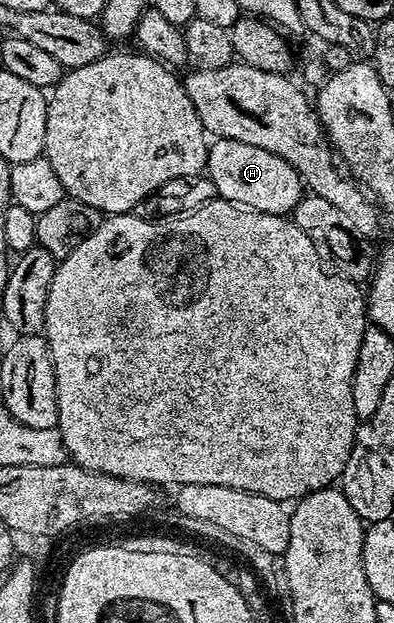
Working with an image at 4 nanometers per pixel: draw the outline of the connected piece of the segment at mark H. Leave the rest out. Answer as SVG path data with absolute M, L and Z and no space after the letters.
M218 138L210 141L205 169L215 184L218 198L247 210L289 216L303 193L301 177L283 156L275 156L275 152L267 152L267 148L255 148L255 144L243 144L243 140Z

